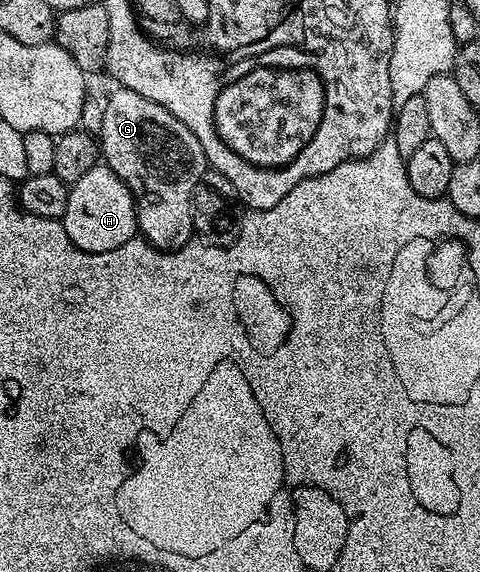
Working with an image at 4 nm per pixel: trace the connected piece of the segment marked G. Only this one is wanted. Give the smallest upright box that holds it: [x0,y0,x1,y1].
[100,87,208,251]

